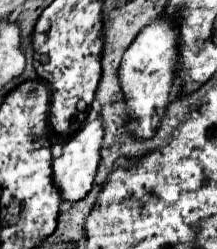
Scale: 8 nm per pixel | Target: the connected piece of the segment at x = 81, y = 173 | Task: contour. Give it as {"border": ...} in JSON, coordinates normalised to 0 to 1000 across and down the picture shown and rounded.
{"border":[[[442,458],[442,474],[406,474],[378,490],[369,522],[341,538],[313,538],[295,570],[276,570],[276,627],[249,635],[240,683],[258,699],[258,739],[276,763],[295,763],[295,803],[369,803],[406,763],[424,755],[424,731],[442,715],[442,683],[461,659],[461,602],[479,562],[479,506],[470,506],[470,458]]]}

